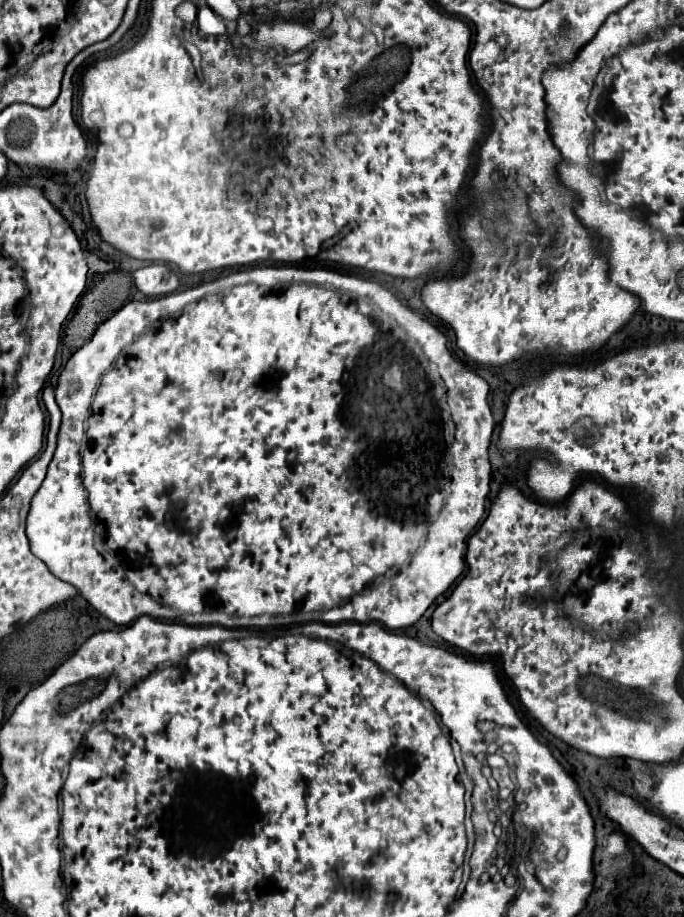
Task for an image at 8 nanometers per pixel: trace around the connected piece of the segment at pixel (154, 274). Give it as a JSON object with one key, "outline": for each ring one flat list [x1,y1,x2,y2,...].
{"outline":[[148,265,132,273,134,285,146,297,162,297,172,293,178,287,178,277,166,265]]}

